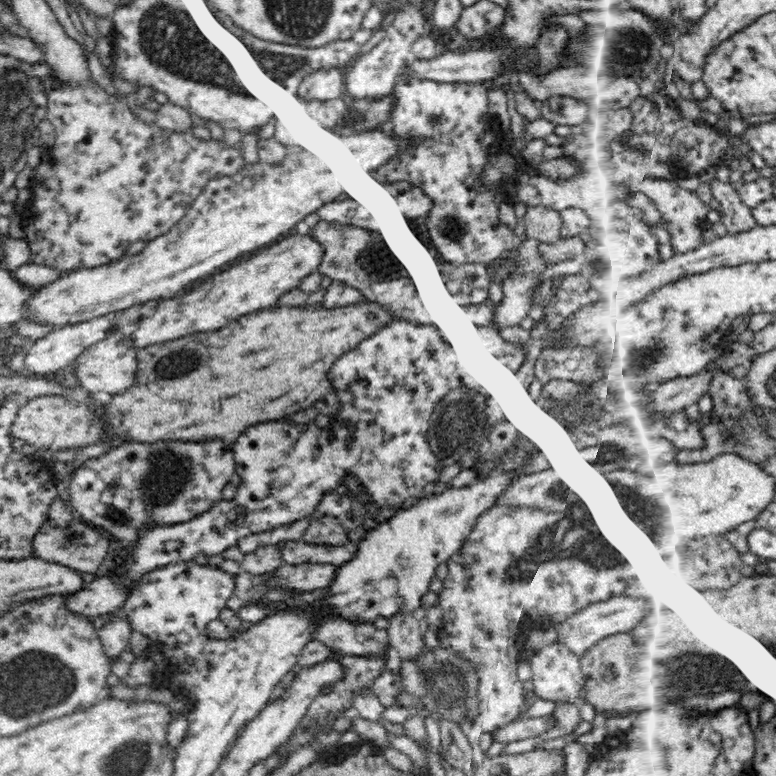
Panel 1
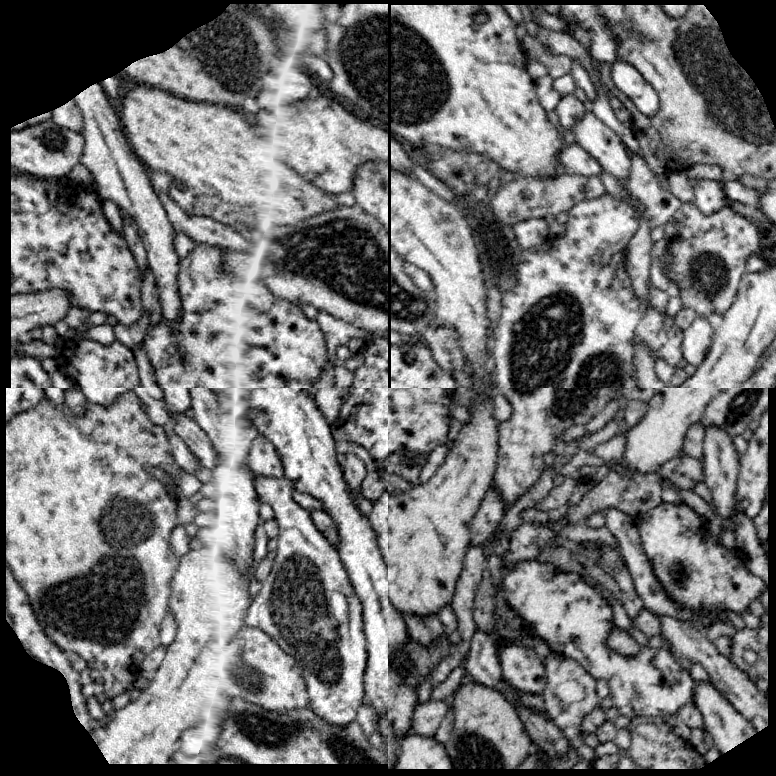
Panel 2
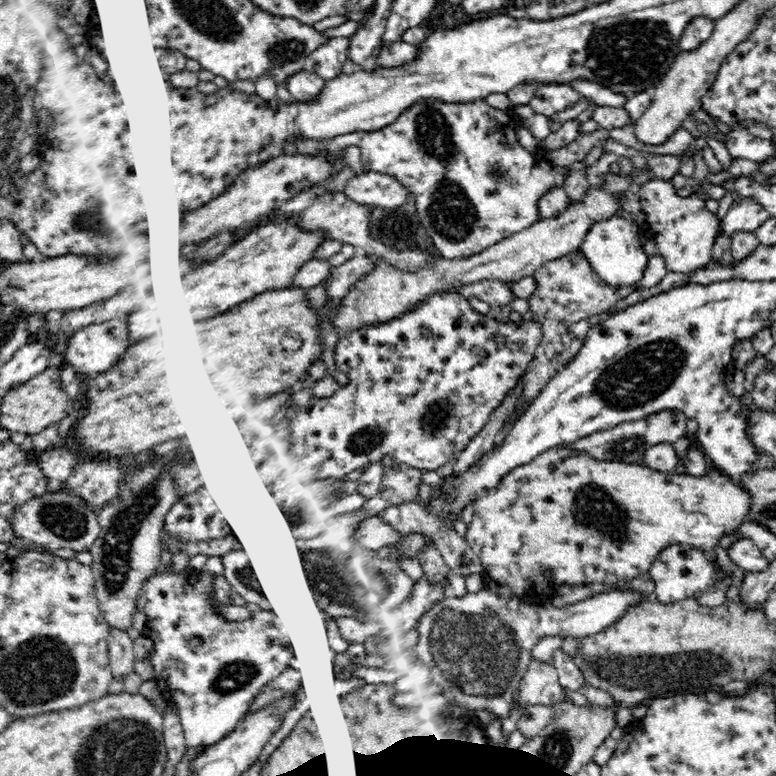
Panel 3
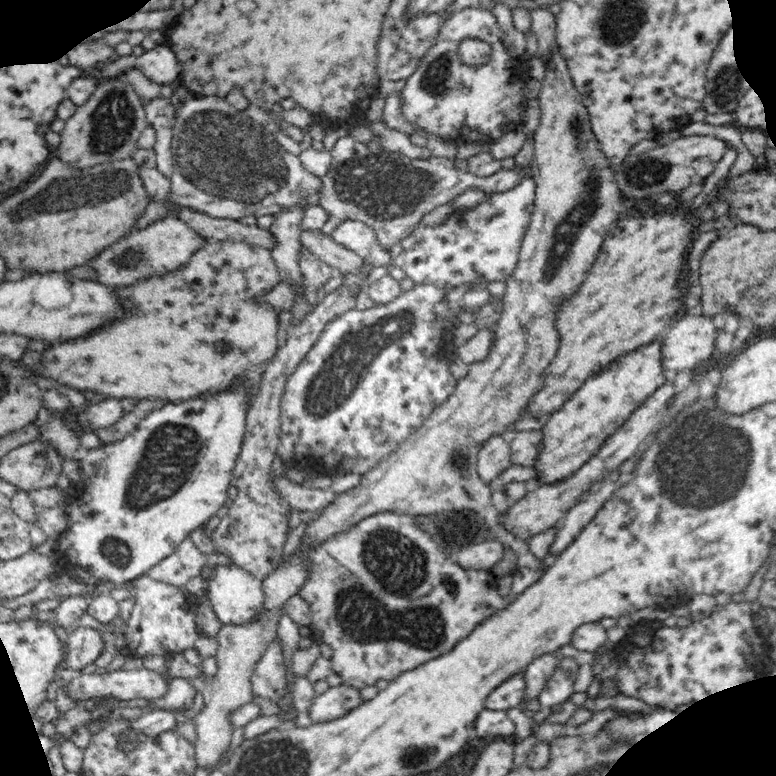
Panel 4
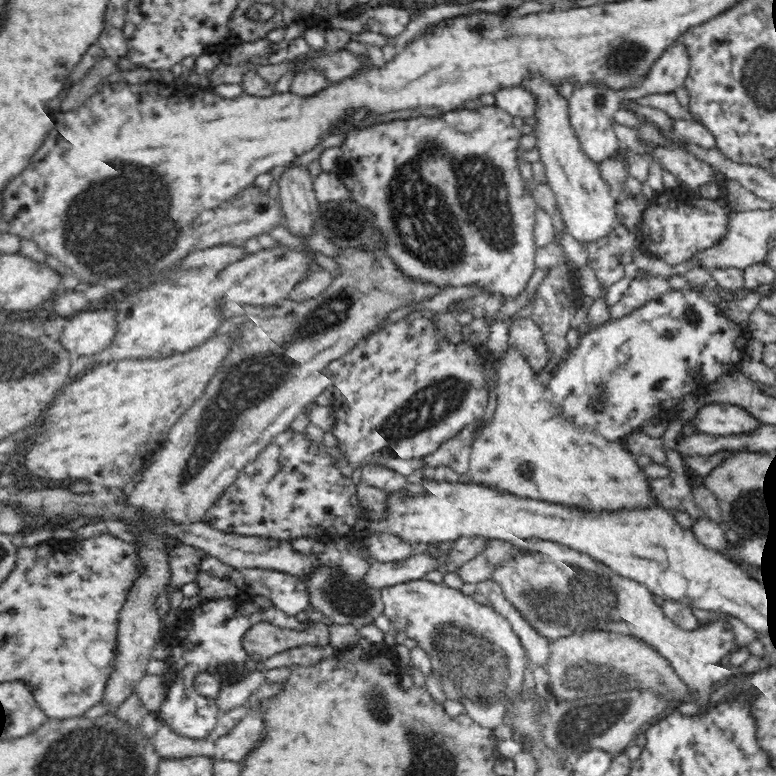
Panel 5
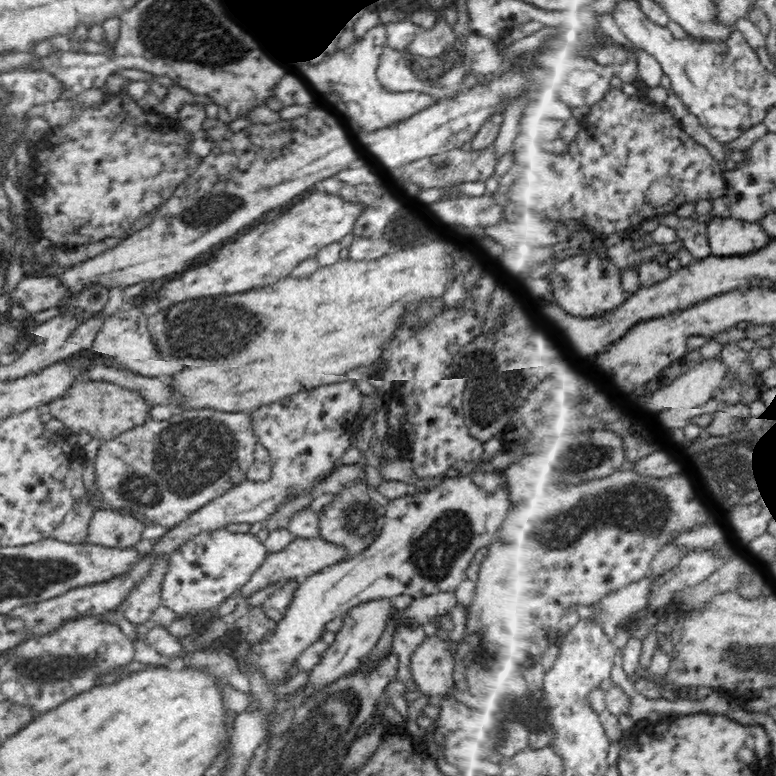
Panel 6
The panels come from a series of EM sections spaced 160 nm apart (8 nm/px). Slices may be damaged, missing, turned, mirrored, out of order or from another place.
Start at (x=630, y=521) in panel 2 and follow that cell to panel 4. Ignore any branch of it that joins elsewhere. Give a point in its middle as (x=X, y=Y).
(x=84, y=644)

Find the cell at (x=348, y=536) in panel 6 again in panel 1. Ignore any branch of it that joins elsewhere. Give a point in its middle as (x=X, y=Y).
(x=326, y=531)

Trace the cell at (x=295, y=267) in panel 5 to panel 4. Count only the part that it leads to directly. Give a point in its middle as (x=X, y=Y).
(x=524, y=446)

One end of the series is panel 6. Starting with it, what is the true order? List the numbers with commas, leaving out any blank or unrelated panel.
6, 1, 3, 4, 5, 2

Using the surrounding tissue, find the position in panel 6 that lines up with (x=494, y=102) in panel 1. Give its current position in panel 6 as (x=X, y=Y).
(x=462, y=113)

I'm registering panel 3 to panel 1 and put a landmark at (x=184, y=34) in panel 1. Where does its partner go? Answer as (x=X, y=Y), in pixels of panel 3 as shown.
(x=208, y=6)

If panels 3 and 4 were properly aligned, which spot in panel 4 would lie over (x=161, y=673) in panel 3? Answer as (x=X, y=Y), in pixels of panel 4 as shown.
(x=505, y=54)

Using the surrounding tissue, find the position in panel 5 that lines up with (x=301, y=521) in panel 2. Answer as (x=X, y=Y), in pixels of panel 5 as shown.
(x=473, y=553)

